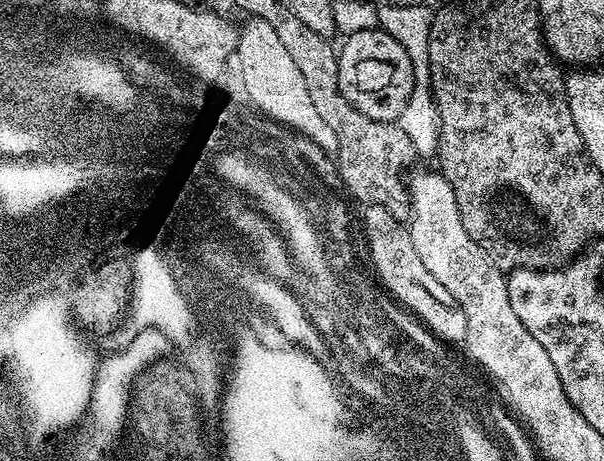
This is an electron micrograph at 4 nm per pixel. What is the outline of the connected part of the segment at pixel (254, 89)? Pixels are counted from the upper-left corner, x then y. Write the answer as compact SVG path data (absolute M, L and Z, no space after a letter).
M250 18L245 22L246 25L241 25L236 49L236 68L241 75L241 87L246 87L245 99L262 116L306 136L326 153L337 153L336 133L328 127L324 118L320 118L316 106L312 106L308 86L304 86L304 78L296 62L292 62L288 50L284 50L280 38L276 38L276 30L272 30L266 20Z

